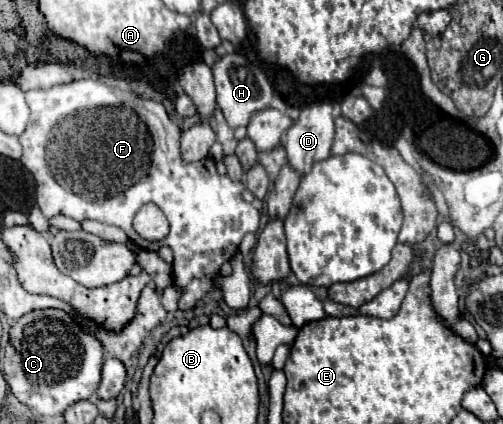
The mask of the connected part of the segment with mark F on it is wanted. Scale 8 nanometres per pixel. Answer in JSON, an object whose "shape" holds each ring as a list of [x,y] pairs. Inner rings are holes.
{"shape":[[[76,80],[50,90],[30,90],[26,98],[32,114],[26,132],[20,136],[24,148],[22,164],[32,172],[38,184],[36,204],[42,214],[46,218],[64,214],[78,222],[98,220],[104,224],[114,224],[144,250],[170,246],[174,252],[174,284],[184,290],[184,296],[180,298],[180,310],[192,310],[196,302],[208,294],[208,290],[216,288],[220,266],[236,254],[244,234],[258,230],[260,212],[242,200],[244,184],[234,184],[228,176],[218,176],[214,162],[208,162],[208,170],[204,160],[184,164],[180,160],[180,128],[168,118],[164,106],[154,100],[144,100],[118,88],[114,92],[114,88],[98,80]],[[148,114],[154,114],[156,120],[162,122],[164,140],[158,142],[158,148],[148,128]],[[148,202],[154,202],[170,222],[168,236],[158,242],[140,238],[132,228],[134,214]]]}

